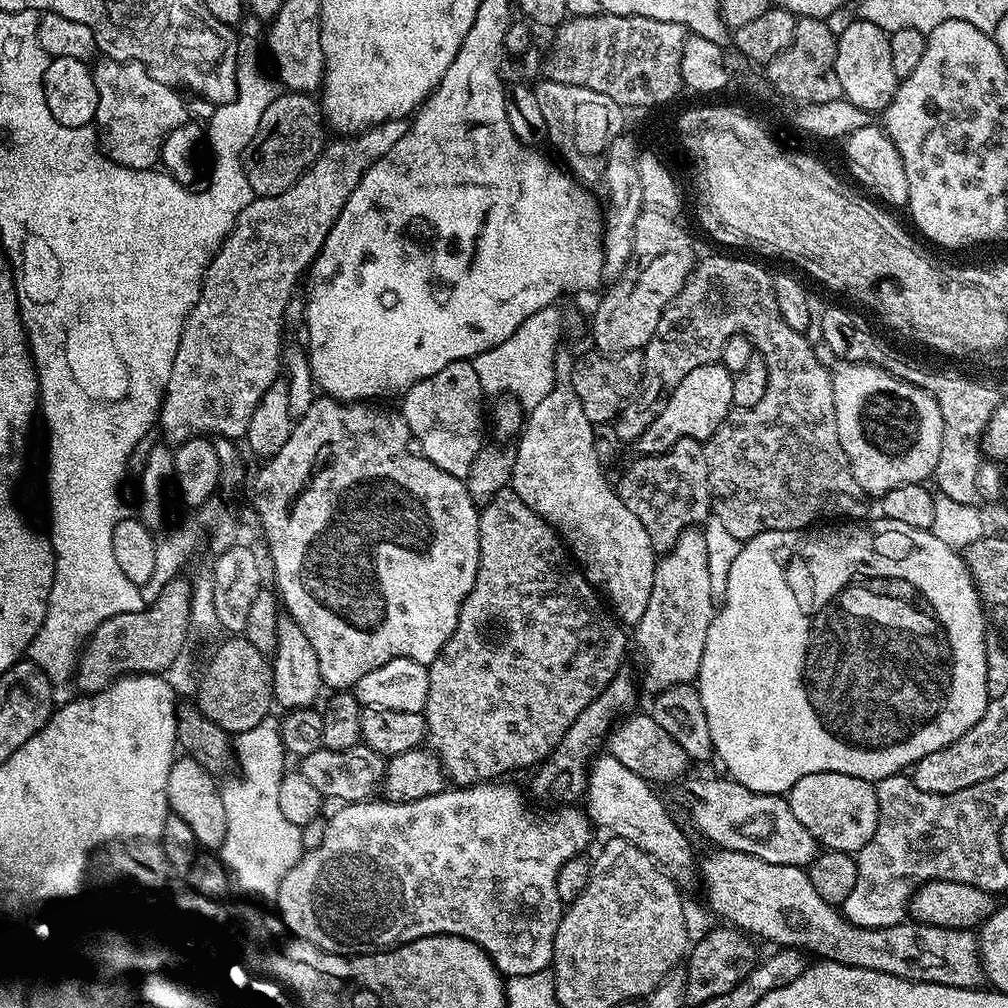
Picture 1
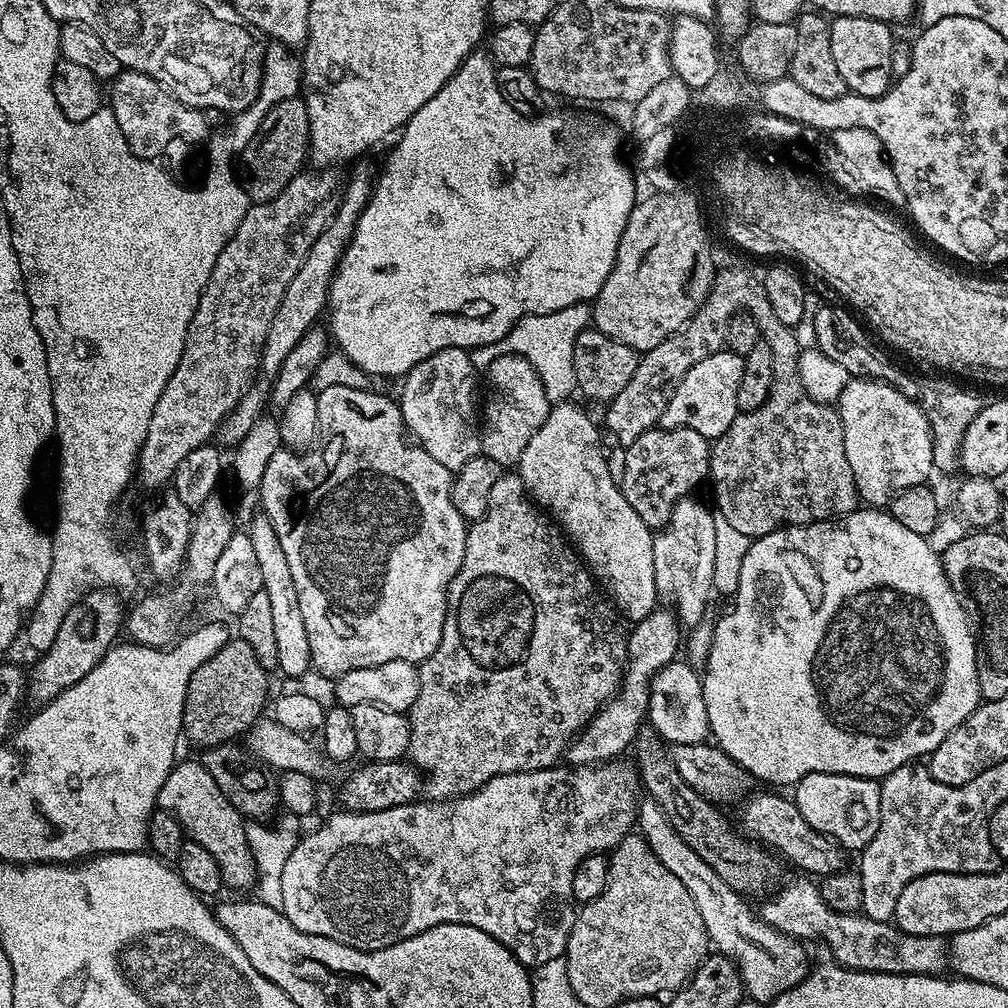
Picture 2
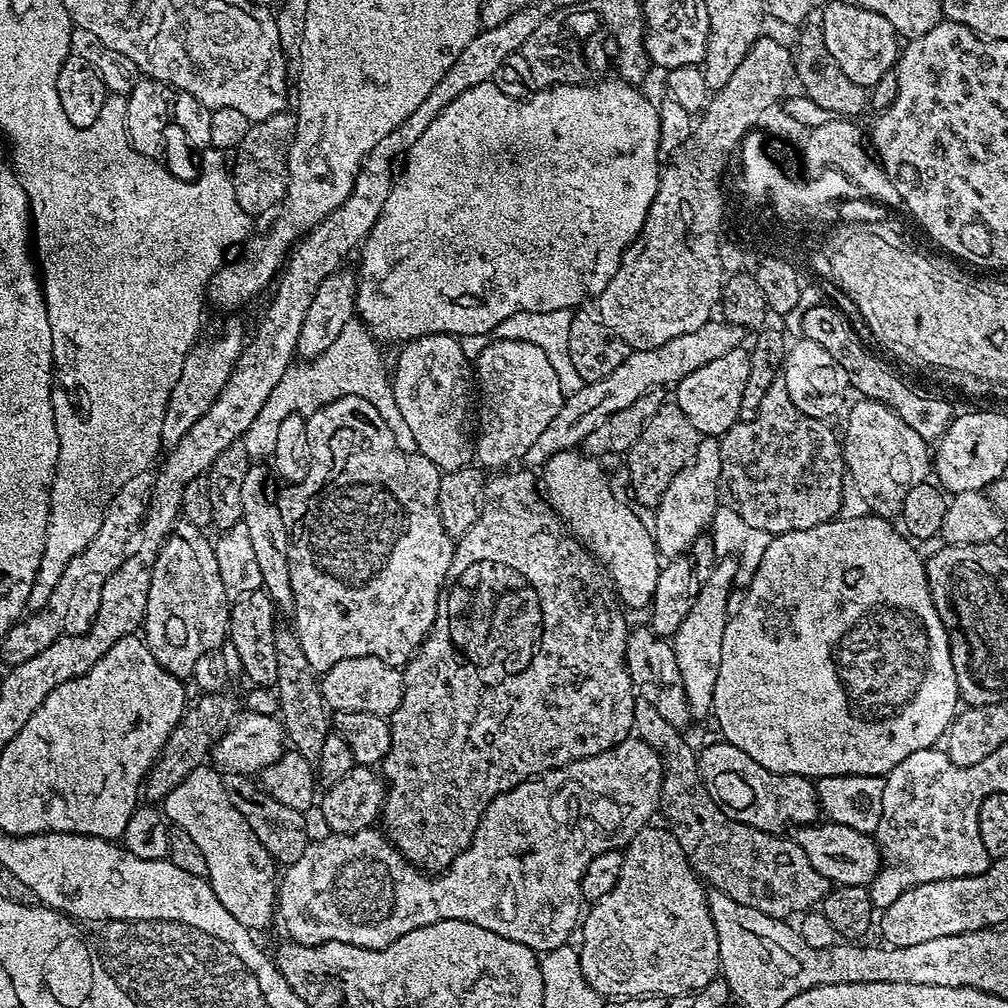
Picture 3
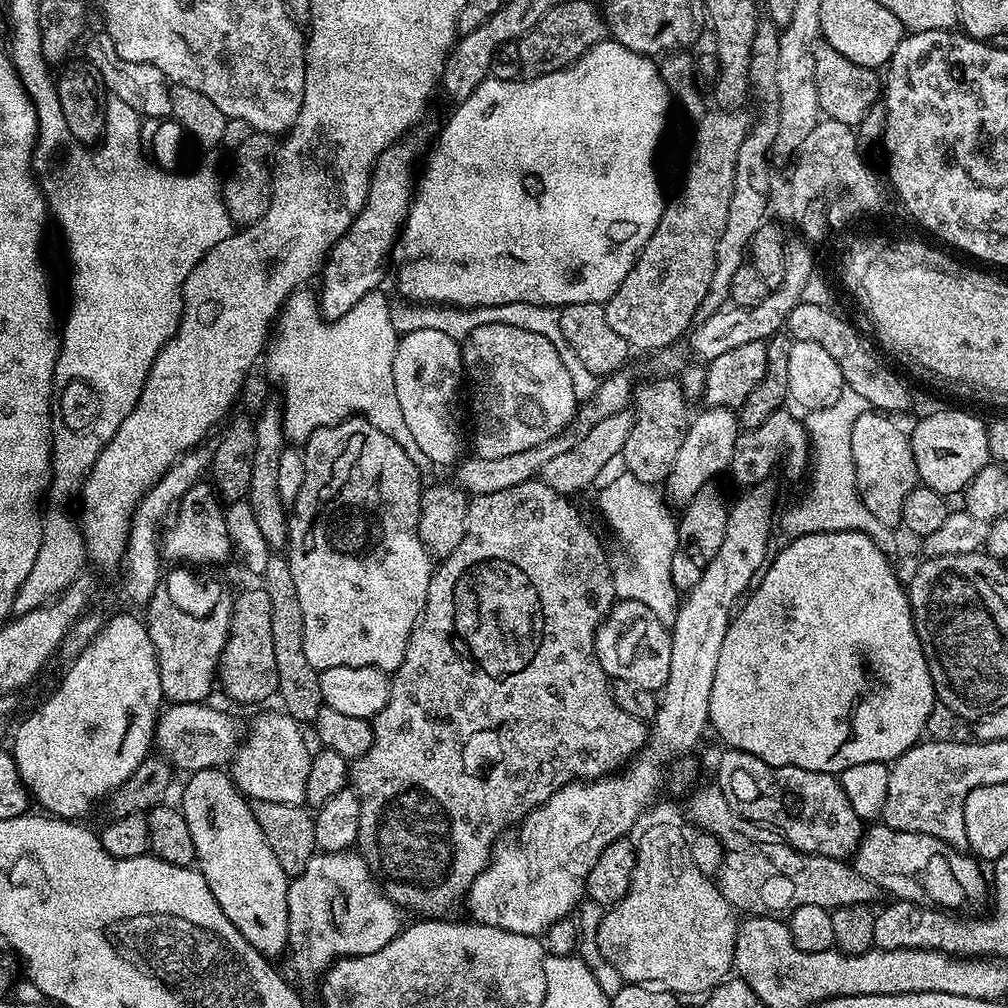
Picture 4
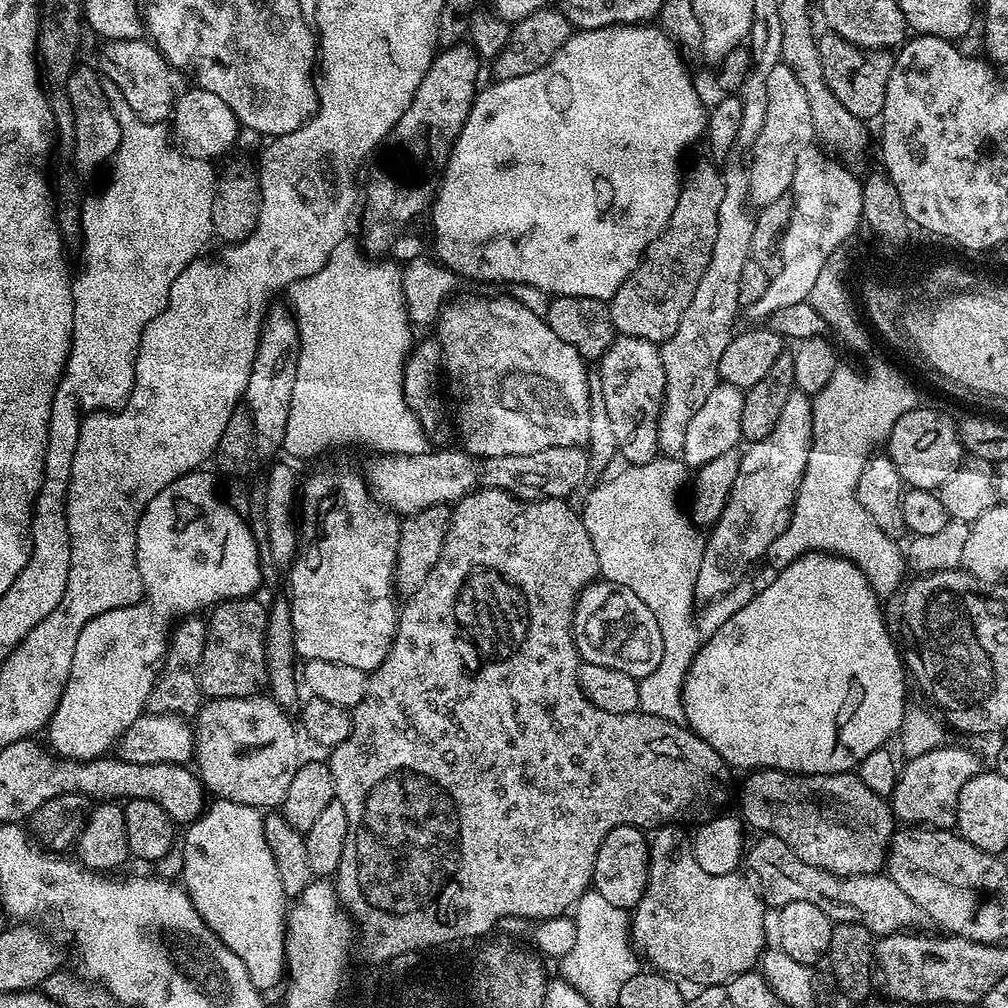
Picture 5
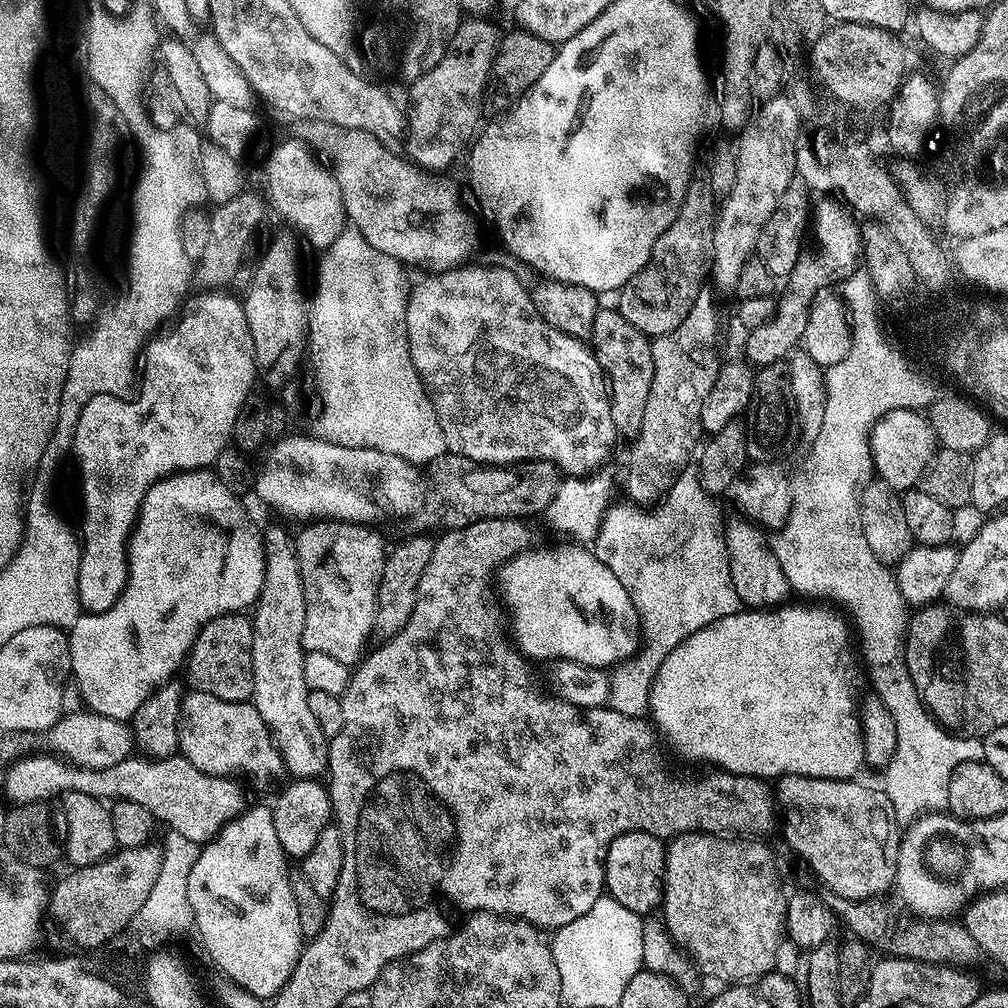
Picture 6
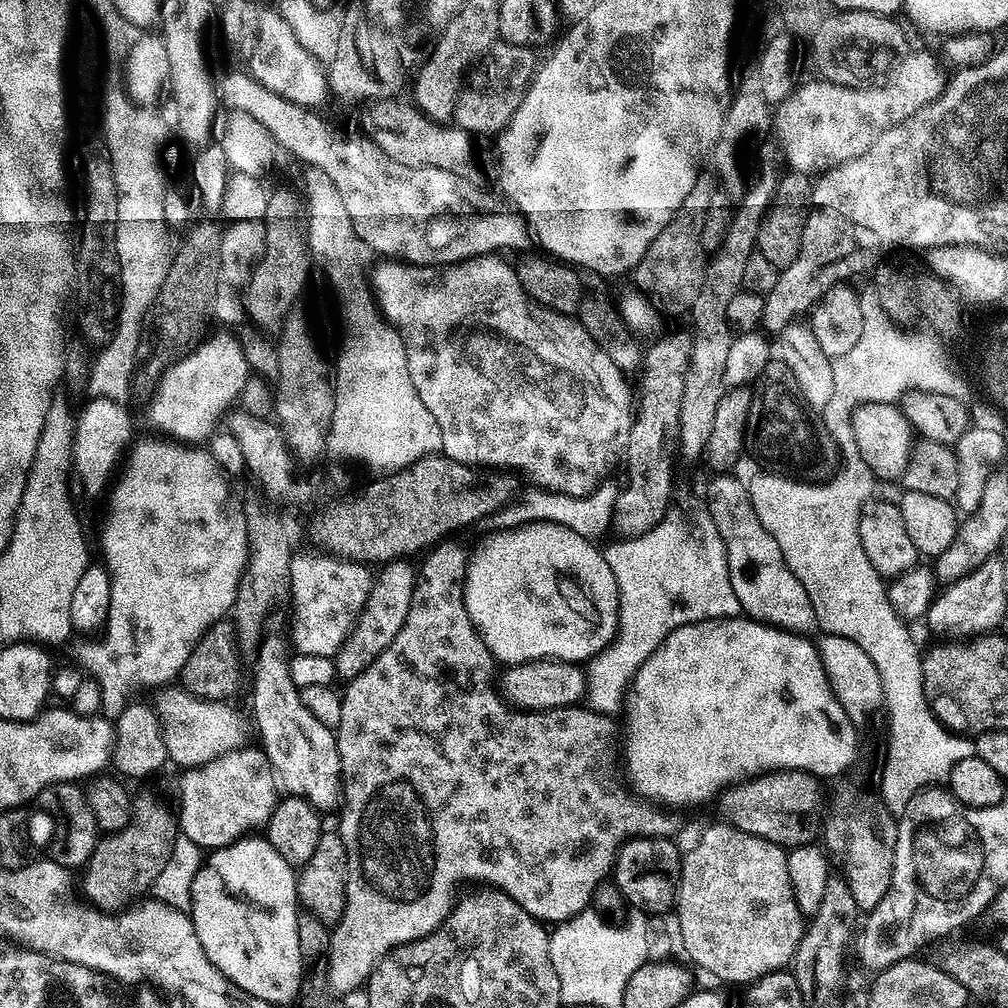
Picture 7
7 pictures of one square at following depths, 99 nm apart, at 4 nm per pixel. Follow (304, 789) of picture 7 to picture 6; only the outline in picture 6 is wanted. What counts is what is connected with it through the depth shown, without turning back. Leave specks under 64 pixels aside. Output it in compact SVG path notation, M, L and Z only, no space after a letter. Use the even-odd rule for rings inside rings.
M282 525L265 527L262 535L264 581L250 616L254 670L254 690L250 702L268 723L284 759L285 769L293 772L291 775L296 778L316 778L327 769L328 746L318 722L314 722L314 713L310 711L309 690L302 674L305 654L302 626L306 626L306 602L300 559L293 533L288 533Z

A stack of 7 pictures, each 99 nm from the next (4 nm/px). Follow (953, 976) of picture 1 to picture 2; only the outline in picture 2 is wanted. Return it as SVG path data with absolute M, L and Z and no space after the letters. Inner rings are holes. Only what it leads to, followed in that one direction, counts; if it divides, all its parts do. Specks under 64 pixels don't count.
M800 879L804 880L785 883L773 900L758 908L760 919L774 926L774 930L801 942L814 940L829 947L839 967L854 968L860 974L940 976L949 971L948 940L945 937L906 934L887 920L875 920L854 912L835 912L822 902L819 887L811 879Z

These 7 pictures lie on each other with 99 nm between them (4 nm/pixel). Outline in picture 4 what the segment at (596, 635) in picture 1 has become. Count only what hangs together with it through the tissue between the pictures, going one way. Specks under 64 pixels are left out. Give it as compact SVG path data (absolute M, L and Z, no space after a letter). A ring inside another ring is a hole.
M538 478L510 486L510 490L498 490L498 494L469 499L468 525L462 542L458 542L449 556L443 557L441 564L444 565L433 571L424 613L410 634L402 662L391 673L386 706L370 721L370 750L351 761L350 787L360 803L355 847L377 873L384 872L382 884L388 897L405 913L417 912L415 915L420 918L447 917L448 911L467 897L468 887L488 867L498 841L509 829L519 825L534 809L541 808L562 785L598 780L623 769L650 739L649 725L618 706L612 696L610 678L596 657L596 630L618 600L612 581L614 568L608 565L608 556L599 538L584 525L572 503L569 497L559 496Z

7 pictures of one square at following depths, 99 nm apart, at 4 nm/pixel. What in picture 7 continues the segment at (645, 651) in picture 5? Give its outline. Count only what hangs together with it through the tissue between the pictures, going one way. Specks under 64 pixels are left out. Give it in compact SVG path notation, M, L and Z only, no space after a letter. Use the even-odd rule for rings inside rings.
M528 523L508 531L495 532L487 537L484 548L471 555L468 573L464 579L464 605L472 619L472 625L479 632L486 646L492 651L501 665L525 664L528 660L567 660L569 662L587 662L597 656L603 648L611 645L617 637L619 626L620 588L616 585L614 574L606 562L603 551L591 539L582 537L562 525L547 523Z

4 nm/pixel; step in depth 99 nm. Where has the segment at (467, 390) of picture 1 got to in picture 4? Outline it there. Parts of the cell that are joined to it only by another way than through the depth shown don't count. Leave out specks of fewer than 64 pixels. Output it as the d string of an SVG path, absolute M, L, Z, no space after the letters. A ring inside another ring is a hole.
M414 330L403 333L396 341L394 354L394 390L398 394L398 406L402 406L402 418L406 418L406 426L422 450L425 461L432 464L455 465L465 455L466 420L460 417L460 384L465 383L464 356L461 345L450 334L442 334L442 330Z

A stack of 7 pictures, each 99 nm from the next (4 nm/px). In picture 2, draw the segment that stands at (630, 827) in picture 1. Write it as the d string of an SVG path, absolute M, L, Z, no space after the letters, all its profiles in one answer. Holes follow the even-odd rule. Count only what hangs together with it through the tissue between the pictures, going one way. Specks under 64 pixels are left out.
M644 798L638 804L638 832L648 841L652 853L690 890L690 898L694 898L694 906L698 906L698 914L702 914L702 926L706 926L706 934L711 947L721 956L729 956L736 964L736 969L740 972L740 977L744 983L744 991L747 999L757 1000L764 1006L771 1005L773 1000L777 1000L786 990L798 986L808 976L810 971L810 952L804 948L801 941L795 940L793 936L782 934L774 930L766 921L761 920L759 915L748 906L743 895L735 892L670 826L662 806L654 802L651 798Z

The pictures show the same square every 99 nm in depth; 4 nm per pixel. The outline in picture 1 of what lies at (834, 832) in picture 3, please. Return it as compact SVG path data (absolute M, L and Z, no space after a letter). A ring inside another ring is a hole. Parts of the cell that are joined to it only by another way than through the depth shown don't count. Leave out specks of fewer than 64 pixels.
M688 780L684 784L684 808L692 824L717 849L750 854L762 862L807 869L818 855L813 834L794 818L783 795L762 794L742 786L737 780ZM688 780L688 781L687 781Z

